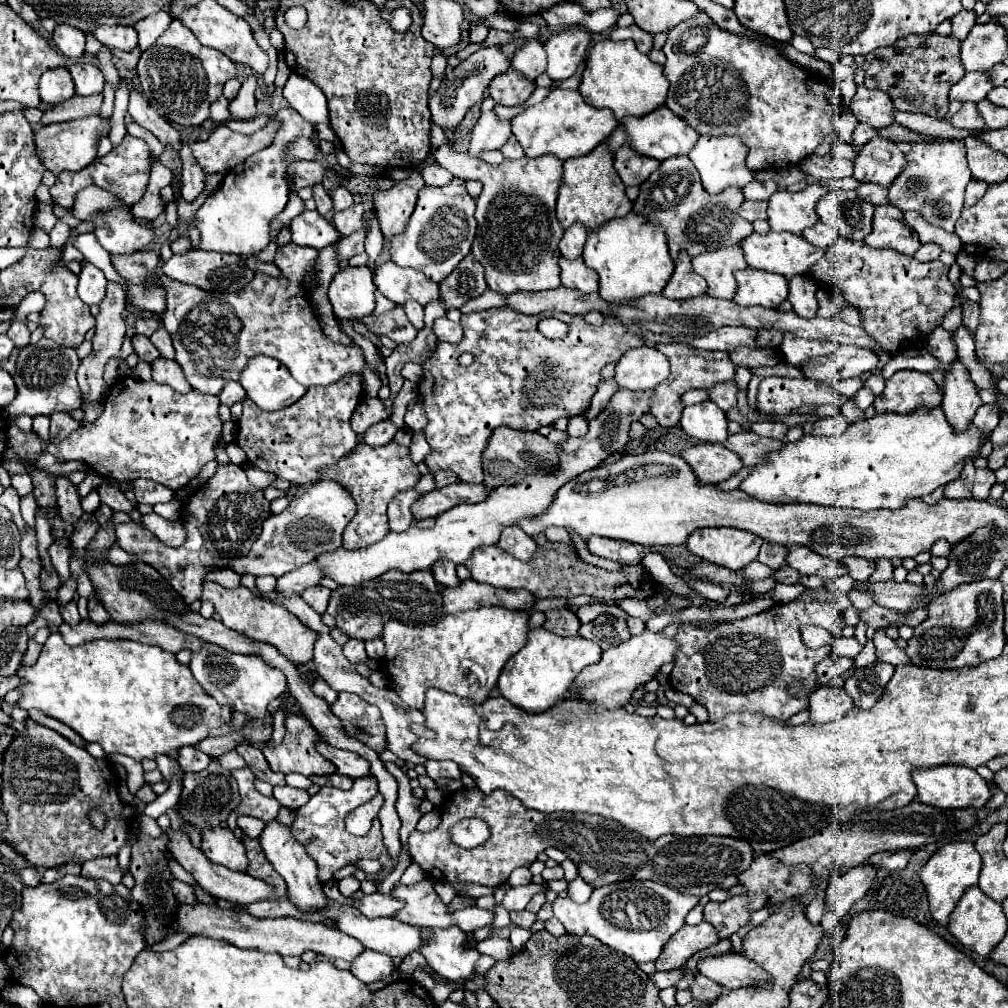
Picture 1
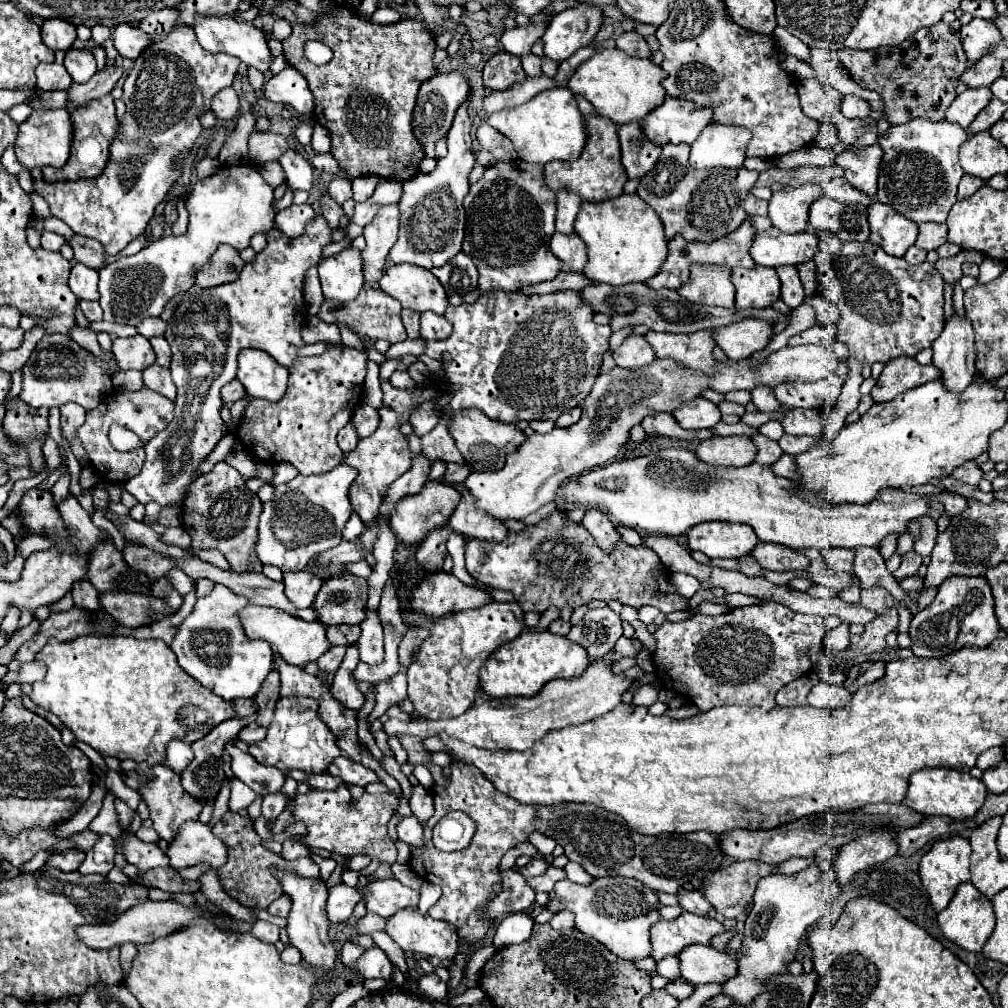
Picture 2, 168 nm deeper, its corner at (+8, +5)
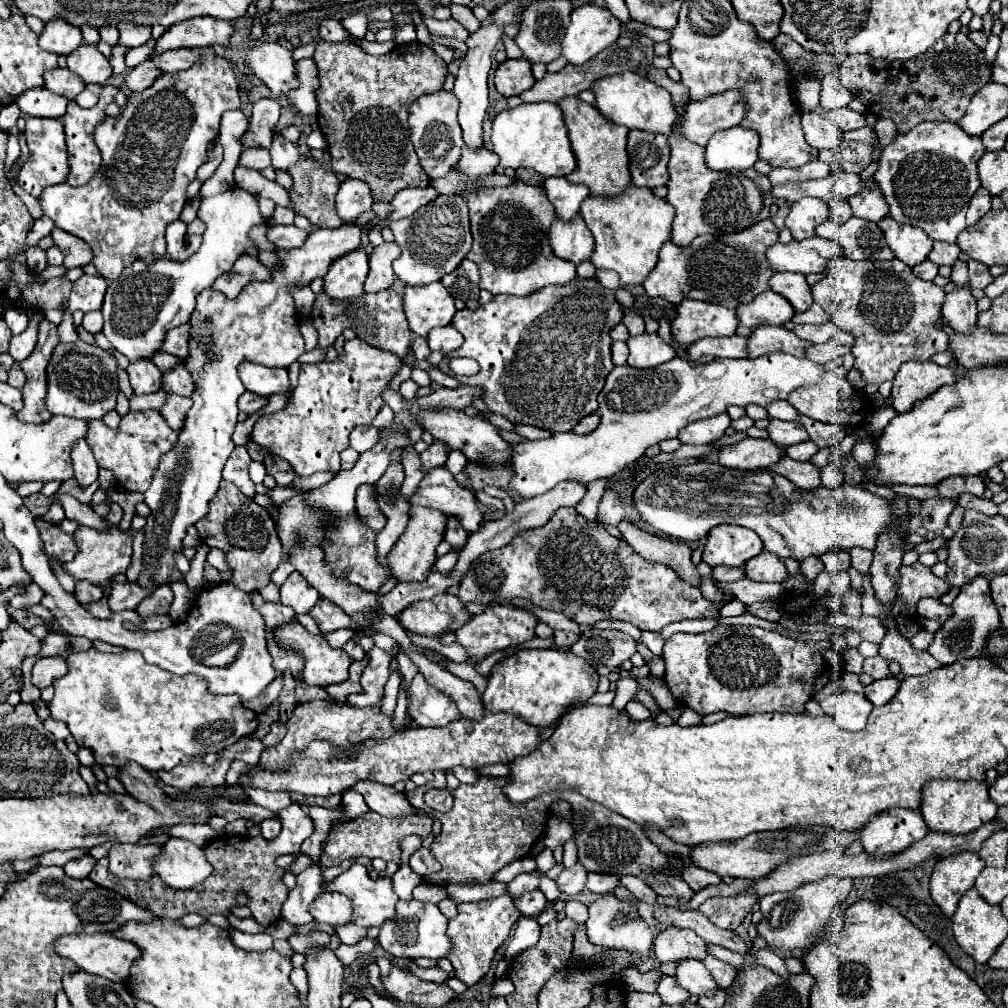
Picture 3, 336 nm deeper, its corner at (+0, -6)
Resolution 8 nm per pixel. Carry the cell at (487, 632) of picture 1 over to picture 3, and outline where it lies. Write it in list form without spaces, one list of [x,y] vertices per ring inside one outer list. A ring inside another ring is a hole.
[[[491,603],[491,605],[485,607],[483,613],[473,615],[469,619],[469,623],[465,623],[465,627],[461,627],[457,631],[457,643],[461,643],[477,661],[481,661],[483,657],[487,657],[493,651],[507,649],[507,647],[517,647],[517,645],[533,639],[537,623],[539,623],[539,619],[527,609],[519,609],[515,605]]]

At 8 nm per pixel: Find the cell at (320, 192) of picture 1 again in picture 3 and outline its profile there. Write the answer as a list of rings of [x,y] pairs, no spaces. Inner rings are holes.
[[[275,129],[273,133],[273,147],[269,149],[271,153],[271,165],[275,169],[287,169],[291,163],[299,161],[299,149],[287,141],[279,129]]]

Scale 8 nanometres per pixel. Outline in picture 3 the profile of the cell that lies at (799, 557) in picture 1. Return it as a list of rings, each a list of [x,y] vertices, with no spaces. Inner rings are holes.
[[[763,551],[745,563],[745,577],[759,583],[781,583],[787,577],[785,565],[775,555]]]

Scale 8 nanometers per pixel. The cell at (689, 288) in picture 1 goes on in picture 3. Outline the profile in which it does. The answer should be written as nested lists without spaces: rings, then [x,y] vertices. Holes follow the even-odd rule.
[[[765,219],[733,235],[697,235],[687,247],[677,247],[669,241],[661,247],[659,263],[647,275],[643,287],[649,297],[667,299],[673,305],[679,305],[683,299],[699,299],[735,309],[741,303],[751,303],[755,295],[769,289],[773,271],[765,251],[777,243],[777,239],[779,229],[771,219]]]

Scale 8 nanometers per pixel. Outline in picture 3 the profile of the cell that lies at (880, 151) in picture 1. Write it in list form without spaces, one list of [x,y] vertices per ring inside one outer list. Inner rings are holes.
[[[863,183],[863,191],[859,195],[855,195],[853,199],[849,199],[849,205],[853,209],[853,217],[873,221],[873,223],[879,223],[889,213],[889,207],[887,207],[885,197],[881,195],[879,187],[875,187],[871,191],[865,183]]]

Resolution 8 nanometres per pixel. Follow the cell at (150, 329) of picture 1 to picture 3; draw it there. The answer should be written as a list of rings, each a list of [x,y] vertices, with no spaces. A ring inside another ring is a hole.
[[[189,323],[185,325],[179,325],[177,329],[171,329],[167,335],[165,335],[165,343],[163,343],[163,349],[165,353],[171,353],[171,355],[177,355],[181,359],[187,359],[189,357]]]

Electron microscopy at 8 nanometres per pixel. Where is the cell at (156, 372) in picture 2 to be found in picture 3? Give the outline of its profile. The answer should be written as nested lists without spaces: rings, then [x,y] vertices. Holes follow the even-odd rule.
[[[169,393],[167,403],[165,403],[163,409],[161,409],[161,415],[163,415],[163,419],[169,423],[171,429],[181,431],[181,427],[185,425],[185,415],[187,415],[187,411],[189,411],[191,405],[193,405],[191,399]]]

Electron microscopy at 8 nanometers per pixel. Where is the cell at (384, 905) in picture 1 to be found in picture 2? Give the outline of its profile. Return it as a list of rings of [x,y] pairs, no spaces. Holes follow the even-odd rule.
[[[337,884],[329,890],[327,898],[327,914],[331,922],[345,922],[353,914],[357,906],[359,894],[357,888],[349,888],[347,884]]]

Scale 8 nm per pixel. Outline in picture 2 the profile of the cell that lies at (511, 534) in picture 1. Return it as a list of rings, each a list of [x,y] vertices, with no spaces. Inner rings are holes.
[[[457,484],[455,488],[461,492],[461,502],[449,520],[449,526],[455,532],[477,540],[487,540],[487,542],[501,542],[509,536],[509,530],[505,524],[489,518],[485,512],[473,506],[473,496],[469,494],[469,490],[465,490],[465,486]]]

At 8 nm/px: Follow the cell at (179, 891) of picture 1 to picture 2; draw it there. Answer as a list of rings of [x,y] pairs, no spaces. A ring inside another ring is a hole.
[[[121,836],[117,840],[117,844],[123,842],[125,848],[123,848],[123,854],[125,854],[125,860],[133,866],[139,868],[139,872],[145,872],[145,870],[151,870],[151,868],[169,868],[169,860],[167,856],[159,850],[157,844],[147,844],[147,842],[141,842],[137,836]]]

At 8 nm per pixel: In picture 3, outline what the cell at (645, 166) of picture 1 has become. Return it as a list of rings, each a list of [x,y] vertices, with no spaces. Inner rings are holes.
[[[629,131],[629,173],[637,187],[661,187],[667,185],[667,161],[669,161],[669,141],[665,135],[655,135],[647,131]]]

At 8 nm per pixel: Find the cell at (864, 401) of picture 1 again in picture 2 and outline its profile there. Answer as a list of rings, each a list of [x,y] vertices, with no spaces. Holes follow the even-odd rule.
[[[815,230],[819,238],[819,250],[813,256],[815,262],[815,274],[821,286],[821,294],[829,298],[833,304],[837,304],[841,312],[841,320],[837,324],[837,340],[845,342],[849,346],[849,378],[845,380],[837,406],[833,408],[829,422],[823,428],[823,440],[831,442],[837,432],[845,424],[845,416],[853,410],[857,410],[857,404],[862,397],[860,386],[864,380],[862,366],[873,362],[889,362],[899,356],[915,356],[919,350],[929,348],[933,340],[941,334],[945,320],[943,320],[943,278],[935,264],[923,262],[923,264],[907,264],[903,258],[893,258],[887,252],[881,252],[871,242],[841,242],[837,236],[829,232]]]

